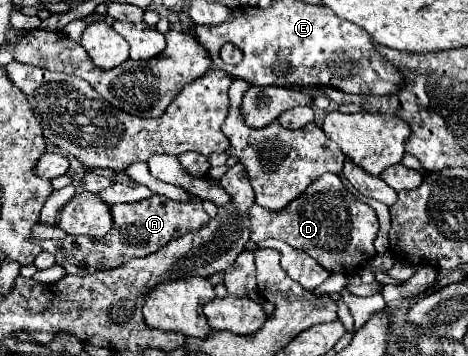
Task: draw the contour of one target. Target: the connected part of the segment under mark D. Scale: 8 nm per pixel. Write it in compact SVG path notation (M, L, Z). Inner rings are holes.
M322 174L316 178L294 202L286 208L272 212L262 206L250 208L250 222L254 242L276 238L284 240L296 250L304 250L316 262L320 262L330 272L348 274L346 262L368 262L376 256L374 240L378 234L378 216L372 206L358 200L340 180L338 174Z

